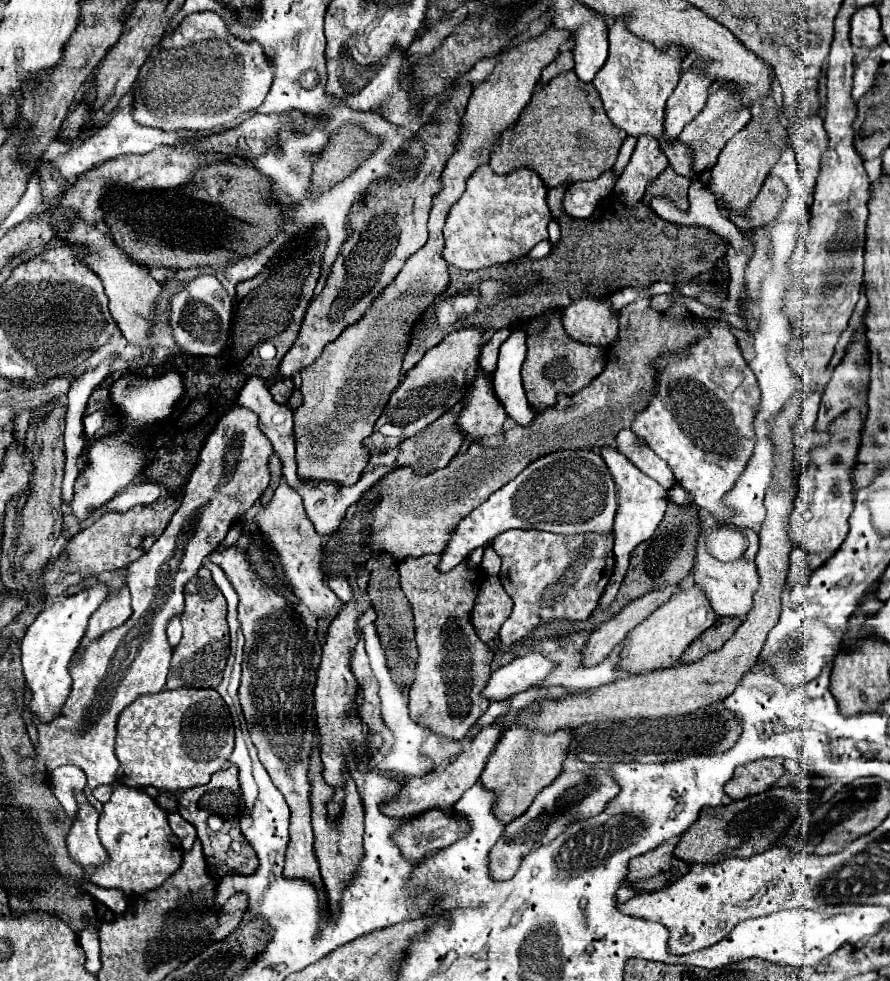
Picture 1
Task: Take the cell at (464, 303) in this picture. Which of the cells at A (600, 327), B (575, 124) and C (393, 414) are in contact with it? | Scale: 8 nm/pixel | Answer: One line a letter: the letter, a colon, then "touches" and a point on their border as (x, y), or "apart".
A: touches (582, 297)
B: touches (559, 184)
C: touches (443, 339)

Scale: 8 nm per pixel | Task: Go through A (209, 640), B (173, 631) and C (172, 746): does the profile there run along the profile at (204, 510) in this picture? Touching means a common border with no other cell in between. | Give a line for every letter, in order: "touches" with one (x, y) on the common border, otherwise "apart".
A: touches (183, 589)
B: touches (166, 629)
C: touches (116, 729)

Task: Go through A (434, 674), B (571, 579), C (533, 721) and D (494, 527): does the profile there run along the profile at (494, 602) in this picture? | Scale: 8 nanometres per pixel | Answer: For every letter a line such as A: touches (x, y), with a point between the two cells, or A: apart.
A: touches (469, 616)
B: touches (509, 597)
C: apart
D: apart

